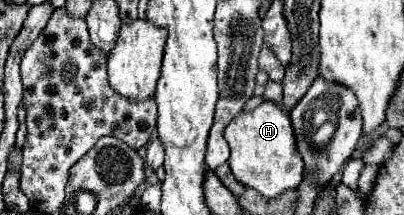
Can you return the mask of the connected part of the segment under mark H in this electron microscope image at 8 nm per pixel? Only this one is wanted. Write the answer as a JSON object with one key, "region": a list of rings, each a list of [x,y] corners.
{"region":[[[263,101],[253,111],[241,111],[225,127],[225,139],[231,147],[231,173],[241,185],[259,191],[267,199],[273,199],[287,189],[299,187],[303,179],[303,159],[297,151],[291,119],[279,105]]]}

